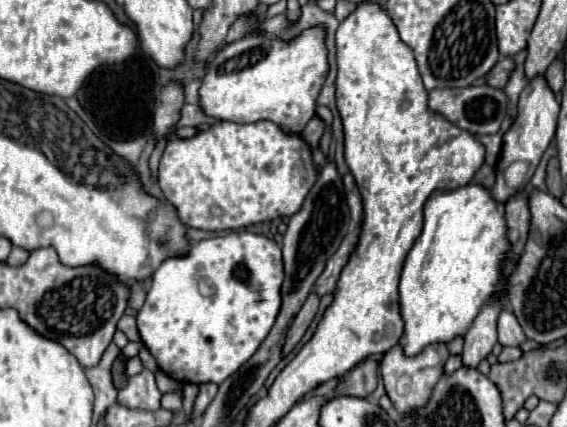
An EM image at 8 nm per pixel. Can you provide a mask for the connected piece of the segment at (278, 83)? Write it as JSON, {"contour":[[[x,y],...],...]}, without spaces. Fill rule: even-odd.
{"contour":[[[312,27],[288,43],[272,35],[248,35],[220,49],[210,61],[198,91],[200,109],[218,121],[256,123],[266,119],[288,133],[300,135],[316,113],[316,97],[326,73],[328,59],[322,27]]]}

